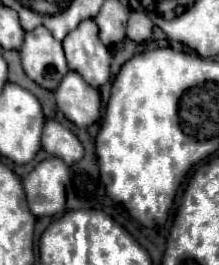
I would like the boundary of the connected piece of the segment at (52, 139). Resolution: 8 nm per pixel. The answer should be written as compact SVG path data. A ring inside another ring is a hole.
M48 119L44 125L42 149L48 155L64 159L68 165L76 163L84 155L84 149L82 149L82 143L78 141L78 137L68 127L58 123L56 119Z

